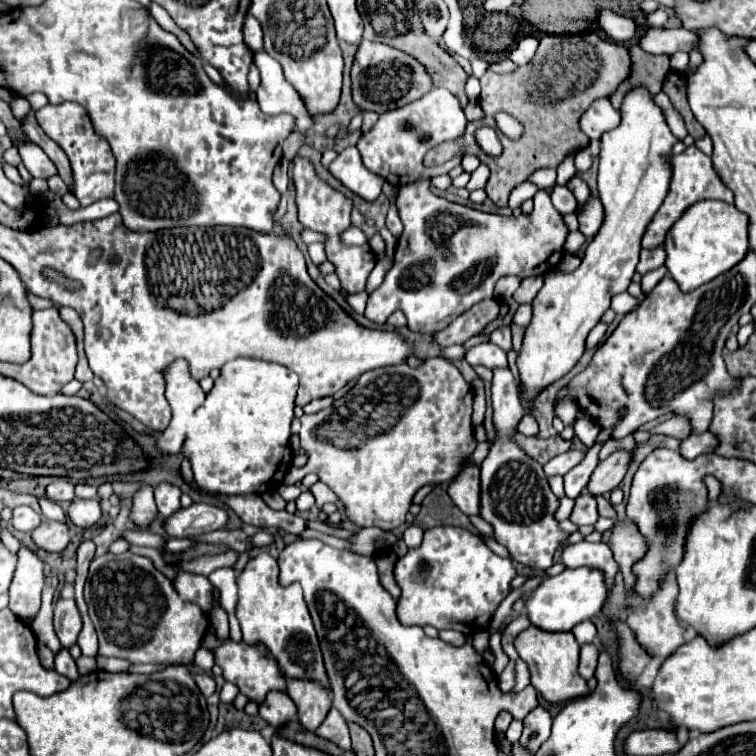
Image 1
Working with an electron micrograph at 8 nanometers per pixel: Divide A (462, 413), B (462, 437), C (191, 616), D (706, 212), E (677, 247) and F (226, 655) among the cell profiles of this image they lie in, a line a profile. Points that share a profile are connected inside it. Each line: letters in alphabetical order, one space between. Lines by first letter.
A B
C
D E
F

